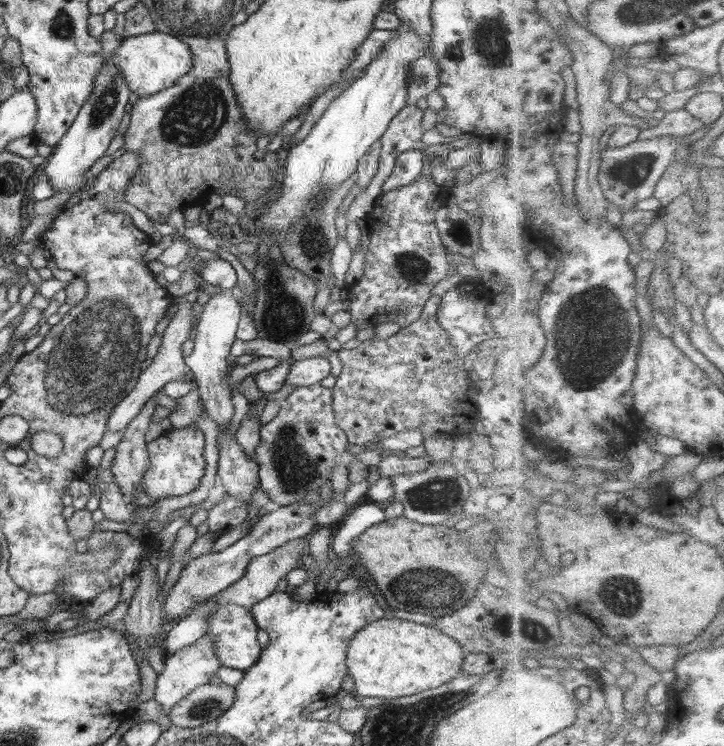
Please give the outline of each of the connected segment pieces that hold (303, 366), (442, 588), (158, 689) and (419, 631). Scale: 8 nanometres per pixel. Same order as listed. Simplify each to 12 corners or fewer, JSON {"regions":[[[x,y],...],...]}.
{"regions":[[[305,358],[290,365],[285,384],[306,387],[330,374],[327,358]],[[402,516],[352,550],[387,608],[440,616],[488,570],[443,524]],[[213,636],[166,657],[154,699],[169,710],[222,665]],[[385,616],[347,648],[354,695],[439,688],[467,652],[432,624]]]}

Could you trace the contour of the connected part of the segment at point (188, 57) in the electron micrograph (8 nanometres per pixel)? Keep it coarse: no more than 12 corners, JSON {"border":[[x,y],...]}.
{"border":[[157,30],[124,37],[114,63],[141,97],[192,69],[183,40]]}

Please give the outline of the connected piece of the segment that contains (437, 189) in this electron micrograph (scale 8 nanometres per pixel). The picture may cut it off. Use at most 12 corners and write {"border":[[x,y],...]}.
{"border":[[421,174],[365,217],[360,329],[401,328],[453,272],[435,223],[448,189]]}

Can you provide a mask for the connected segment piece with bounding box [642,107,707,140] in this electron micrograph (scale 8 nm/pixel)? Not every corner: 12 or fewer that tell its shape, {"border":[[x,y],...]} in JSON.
{"border":[[683,109],[666,112],[659,125],[644,129],[642,138],[690,136],[706,126]]}

